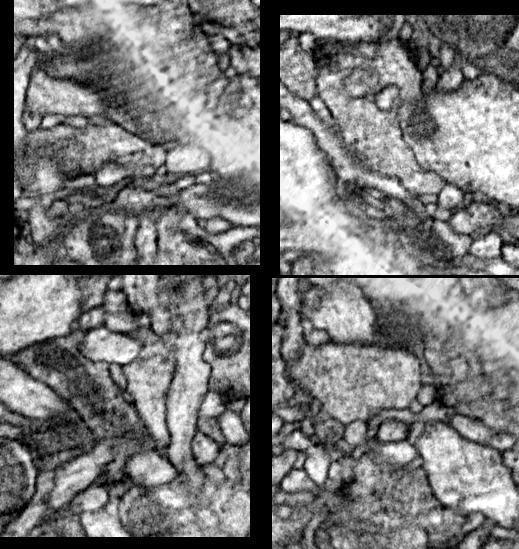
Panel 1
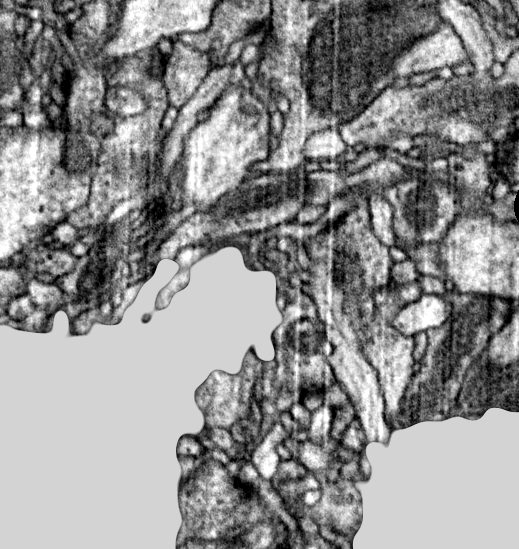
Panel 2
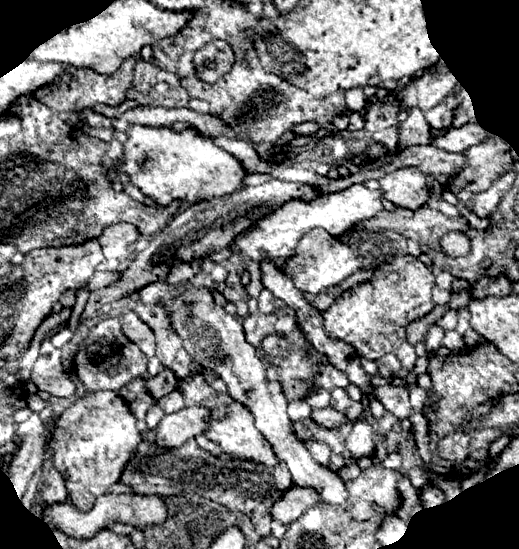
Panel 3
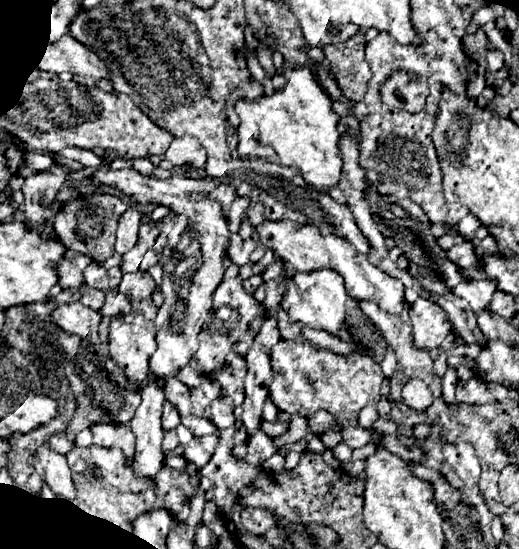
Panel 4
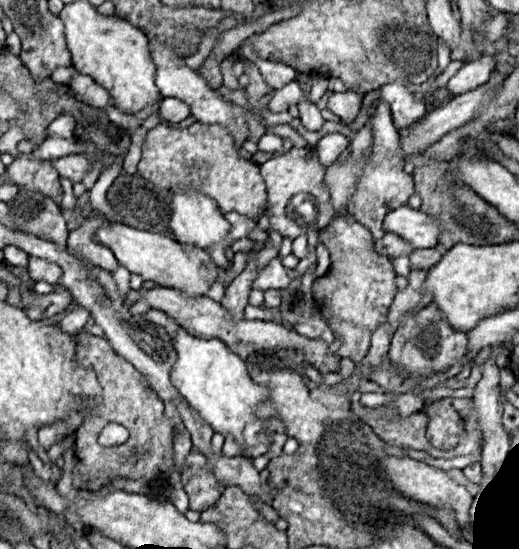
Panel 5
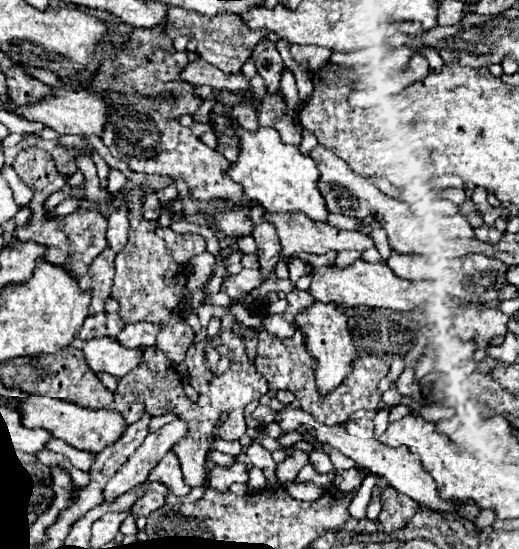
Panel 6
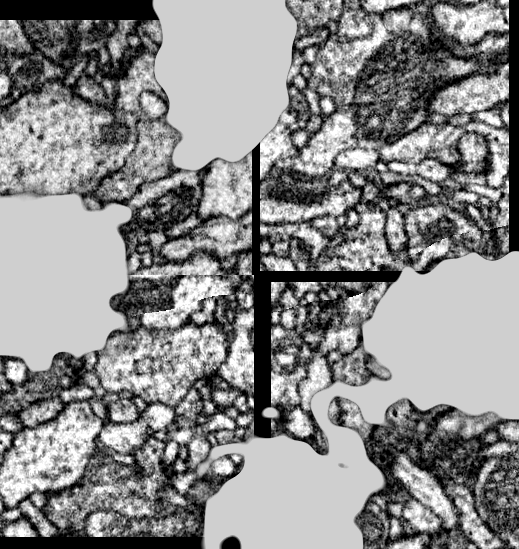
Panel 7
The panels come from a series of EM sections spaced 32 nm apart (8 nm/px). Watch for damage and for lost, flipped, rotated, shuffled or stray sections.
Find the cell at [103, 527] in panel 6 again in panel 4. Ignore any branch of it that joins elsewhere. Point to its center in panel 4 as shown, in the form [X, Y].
[58, 443]

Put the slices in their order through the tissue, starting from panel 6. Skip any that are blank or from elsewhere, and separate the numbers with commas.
6, 5, 7, 1, 2, 3, 4

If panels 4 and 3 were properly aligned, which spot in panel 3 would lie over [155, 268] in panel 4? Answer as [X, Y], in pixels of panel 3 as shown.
[190, 367]

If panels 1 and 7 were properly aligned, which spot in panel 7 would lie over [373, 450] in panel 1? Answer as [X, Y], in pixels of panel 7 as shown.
[142, 433]

